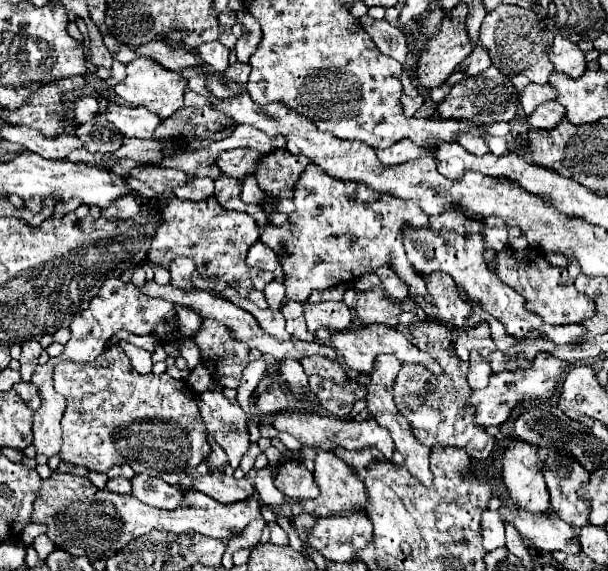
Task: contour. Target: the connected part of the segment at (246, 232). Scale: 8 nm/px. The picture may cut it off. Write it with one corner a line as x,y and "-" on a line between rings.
207,197
197,203
173,199
161,209
159,229
155,229
155,237
151,241
151,249
147,257
163,265
169,265
169,261
179,255
191,257
199,271
203,271
205,275
219,277
217,281
193,277
193,285
201,289
217,289
217,291
221,291
225,285
231,285
241,295
247,295
247,291
253,285
249,279
249,267
245,259
249,247
257,239
259,239
259,227
249,213
227,211
217,203
215,197

